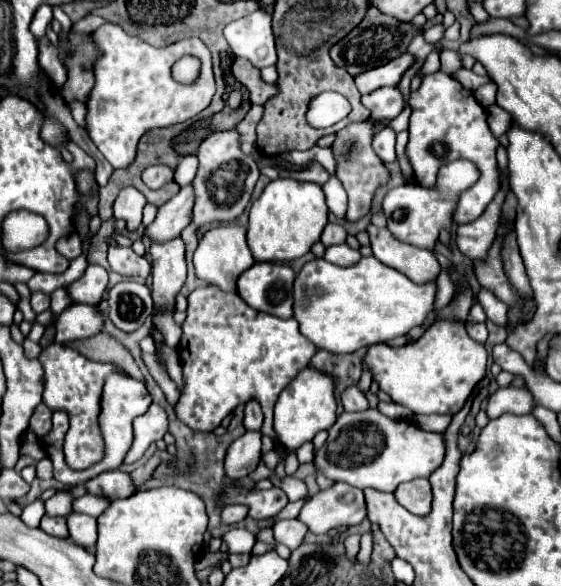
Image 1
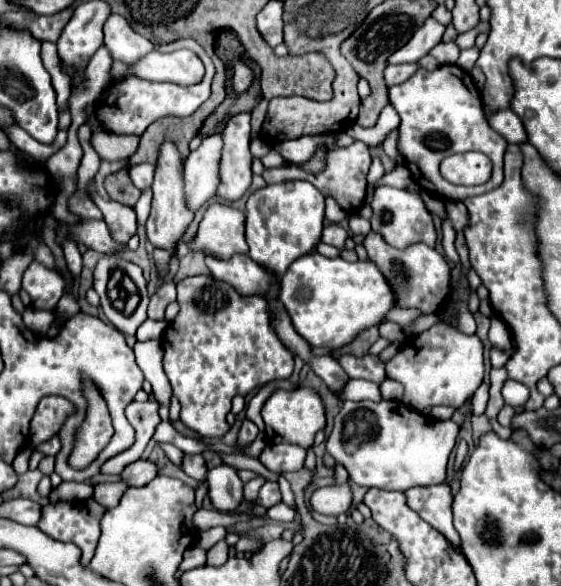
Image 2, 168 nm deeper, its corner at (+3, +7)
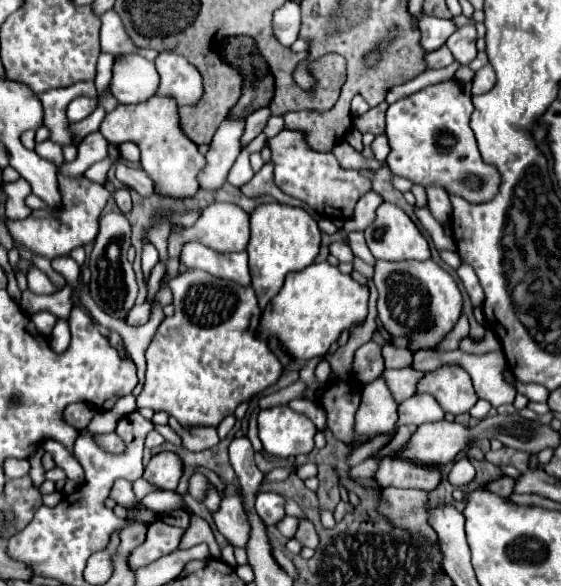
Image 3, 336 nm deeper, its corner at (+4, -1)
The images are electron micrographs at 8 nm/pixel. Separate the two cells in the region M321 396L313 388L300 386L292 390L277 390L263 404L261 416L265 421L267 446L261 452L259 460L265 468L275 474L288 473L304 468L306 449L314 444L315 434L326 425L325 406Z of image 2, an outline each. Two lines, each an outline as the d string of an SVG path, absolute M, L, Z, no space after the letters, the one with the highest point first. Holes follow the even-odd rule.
M300 386L292 390L277 390L263 404L261 416L265 421L265 436L267 444L293 444L309 449L314 444L315 434L326 425L325 406L321 396L313 388Z
M267 444L259 456L261 464L275 474L304 468L306 449L293 444Z

